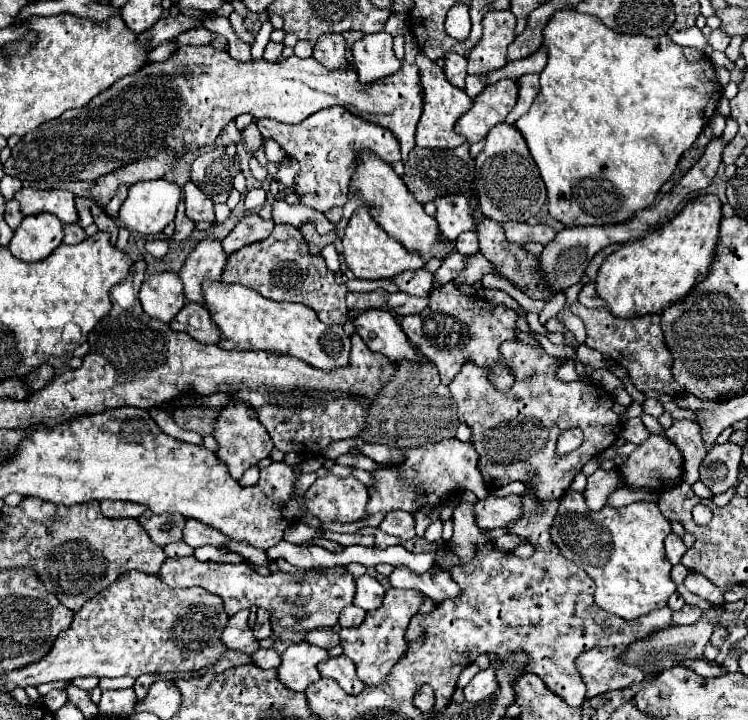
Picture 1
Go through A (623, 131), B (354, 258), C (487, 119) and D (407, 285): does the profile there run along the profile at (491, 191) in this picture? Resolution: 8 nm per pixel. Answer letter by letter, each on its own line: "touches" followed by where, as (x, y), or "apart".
A: touches (534, 162)
B: apart
C: touches (492, 127)
D: apart

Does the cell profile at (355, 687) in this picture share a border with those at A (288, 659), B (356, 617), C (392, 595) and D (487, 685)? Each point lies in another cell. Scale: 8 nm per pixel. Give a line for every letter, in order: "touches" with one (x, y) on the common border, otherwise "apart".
A: touches (318, 664)
B: apart
C: touches (355, 669)
D: apart

